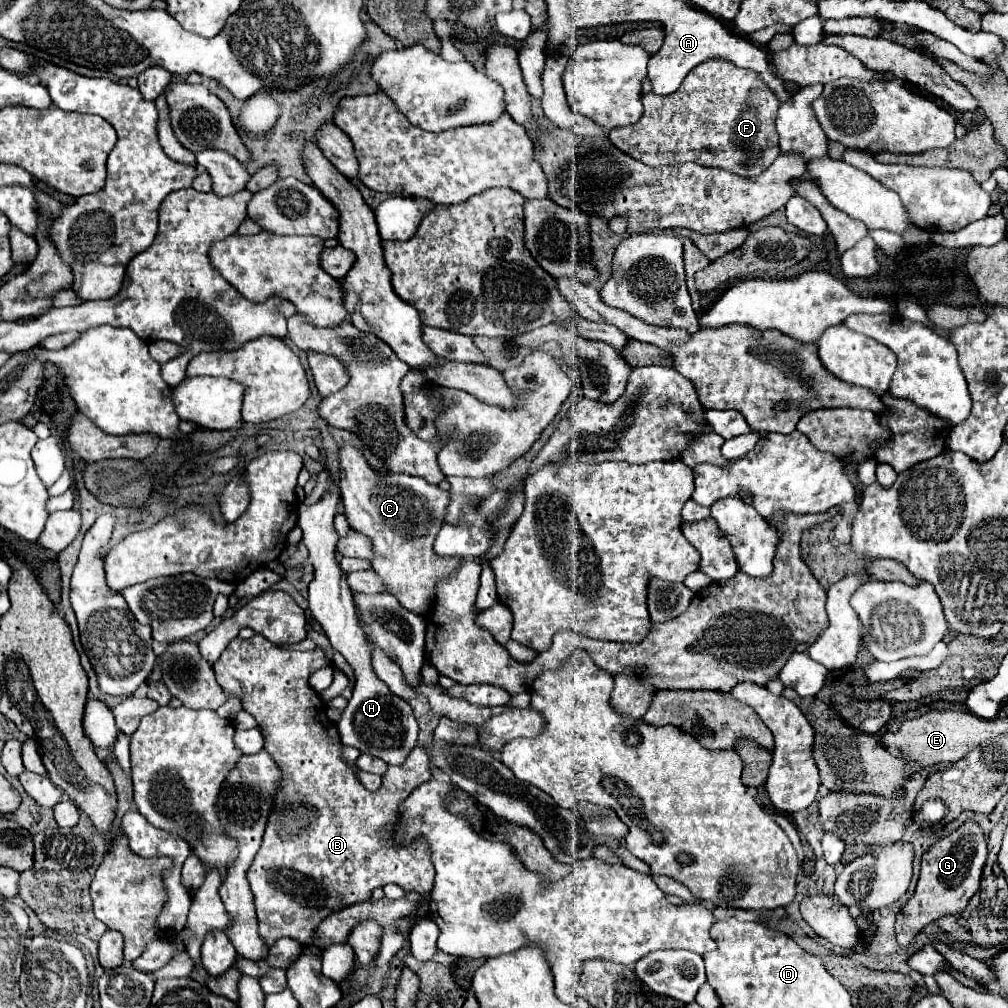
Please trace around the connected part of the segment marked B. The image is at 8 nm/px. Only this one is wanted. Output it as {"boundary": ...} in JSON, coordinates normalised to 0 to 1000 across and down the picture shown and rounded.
{"boundary":[[[253,629],[249,635],[233,633],[211,659],[215,677],[223,687],[237,692],[241,704],[253,712],[263,732],[263,744],[279,764],[279,782],[275,792],[271,792],[271,806],[265,813],[261,837],[245,865],[245,873],[253,889],[257,929],[265,938],[271,938],[277,931],[291,931],[301,938],[309,938],[311,925],[322,909],[366,893],[368,885],[376,879],[394,877],[402,885],[414,887],[424,887],[430,881],[432,861],[428,857],[424,835],[414,833],[406,837],[406,841],[384,841],[378,829],[378,821],[394,812],[396,798],[416,778],[428,774],[426,750],[422,748],[422,742],[412,740],[400,760],[388,760],[388,764],[382,766],[378,784],[362,784],[354,772],[354,764],[338,752],[340,738],[334,722],[322,708],[322,696],[314,692],[314,687],[307,681],[307,671],[322,661],[324,653],[318,643],[313,643],[311,647],[279,645],[259,629]]]}

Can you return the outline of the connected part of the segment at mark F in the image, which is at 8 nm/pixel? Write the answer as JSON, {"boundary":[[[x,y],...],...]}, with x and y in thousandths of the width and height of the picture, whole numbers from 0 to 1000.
{"boundary":[[[699,60],[688,67],[674,89],[666,95],[638,93],[640,111],[632,123],[622,127],[610,127],[604,131],[604,139],[618,151],[626,153],[630,159],[636,159],[642,165],[676,165],[680,161],[689,161],[695,165],[715,167],[733,175],[753,175],[761,169],[767,159],[773,155],[773,135],[769,131],[769,115],[773,99],[769,93],[757,85],[749,71],[739,71],[729,67],[721,60]]]}

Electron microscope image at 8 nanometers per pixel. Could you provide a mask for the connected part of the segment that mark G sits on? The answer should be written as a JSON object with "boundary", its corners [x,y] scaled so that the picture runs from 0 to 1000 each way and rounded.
{"boundary":[[[957,815],[951,823],[941,827],[939,831],[932,833],[916,847],[914,867],[908,881],[908,887],[898,897],[898,901],[890,907],[888,925],[890,935],[898,940],[906,935],[906,931],[924,915],[939,909],[939,907],[953,907],[965,887],[971,883],[973,865],[979,853],[979,839],[977,827],[969,815]]]}

